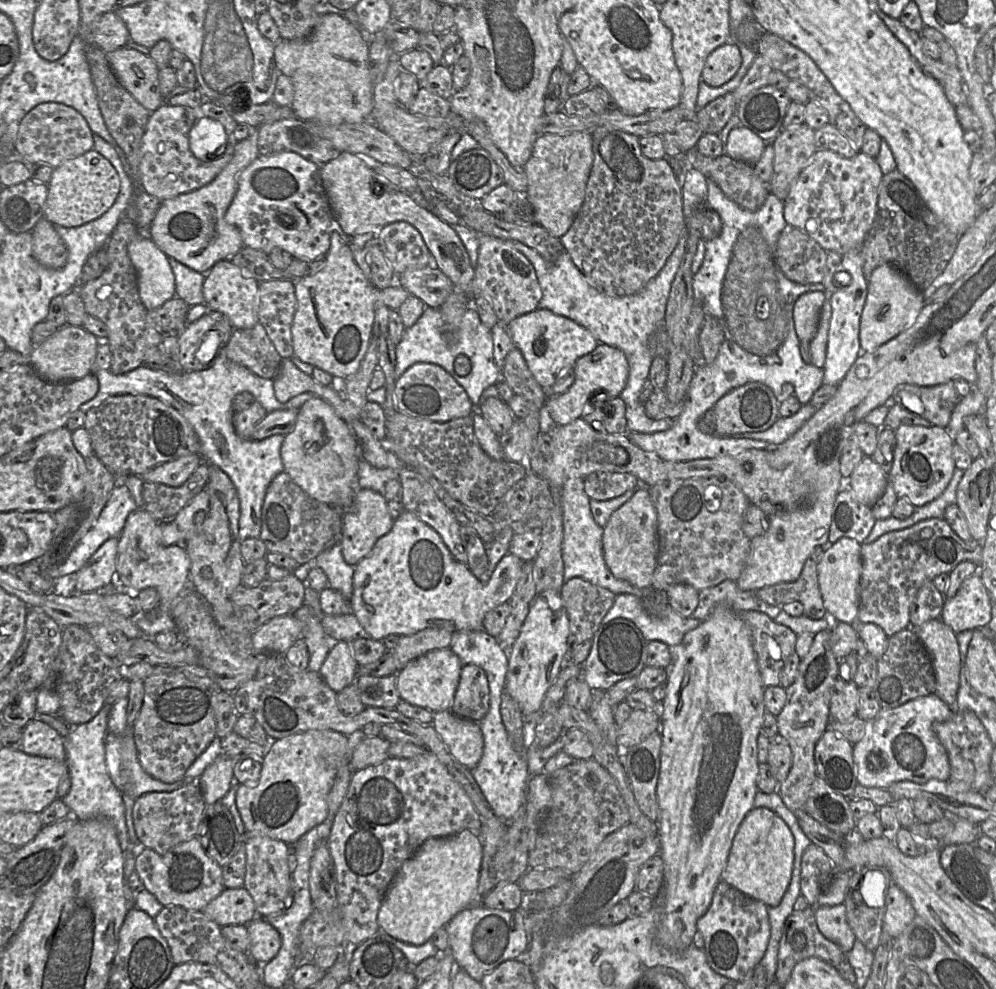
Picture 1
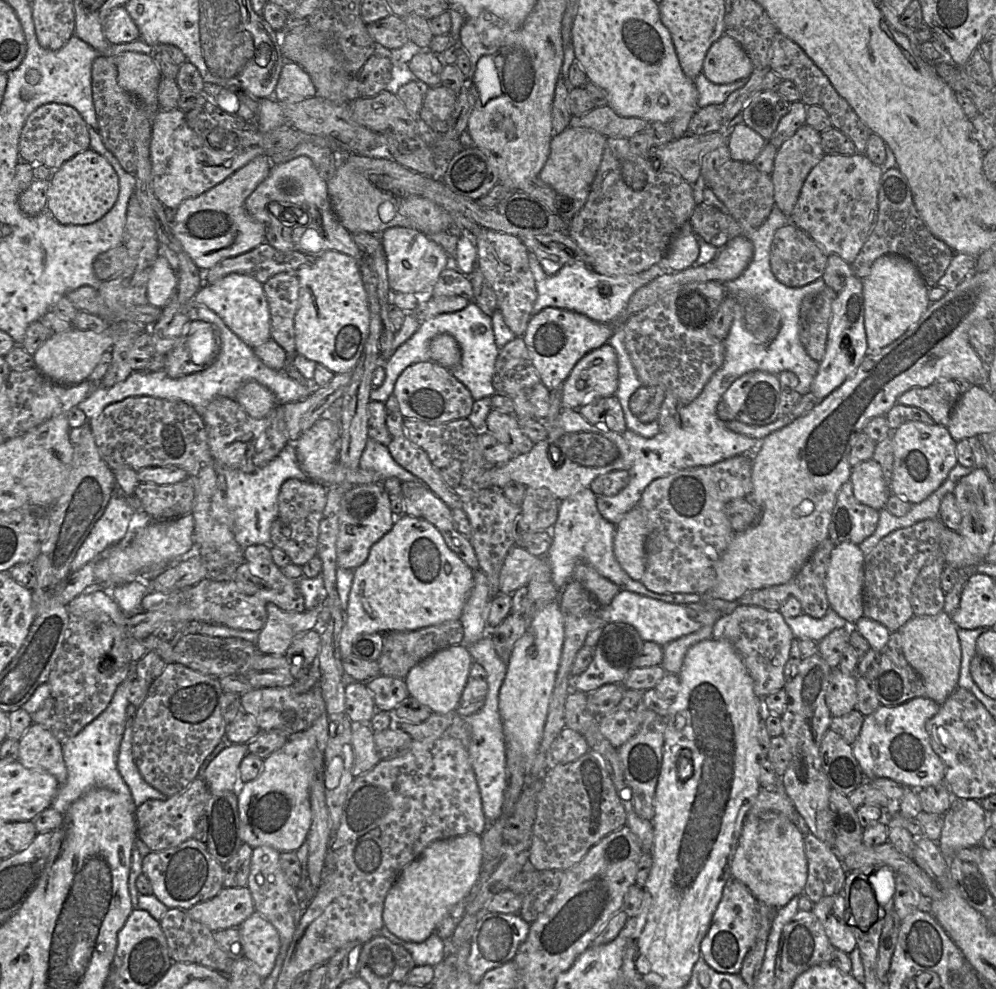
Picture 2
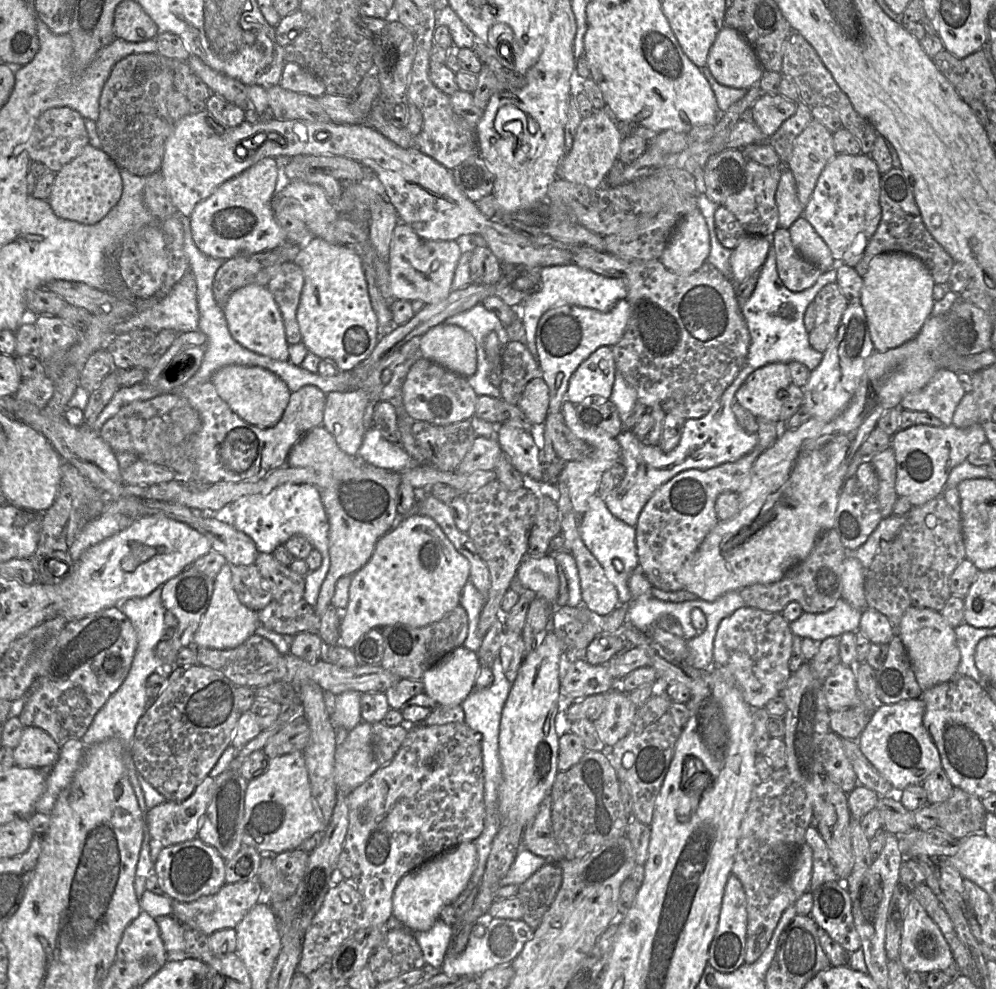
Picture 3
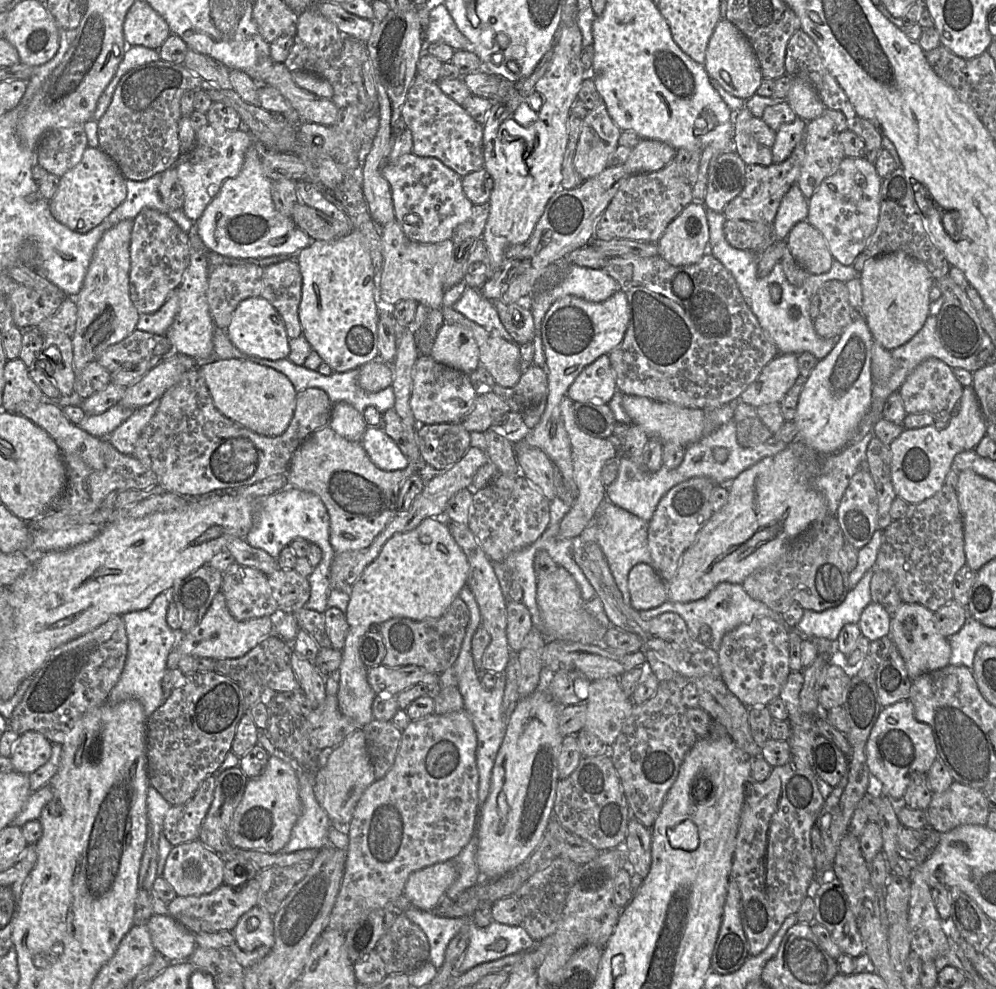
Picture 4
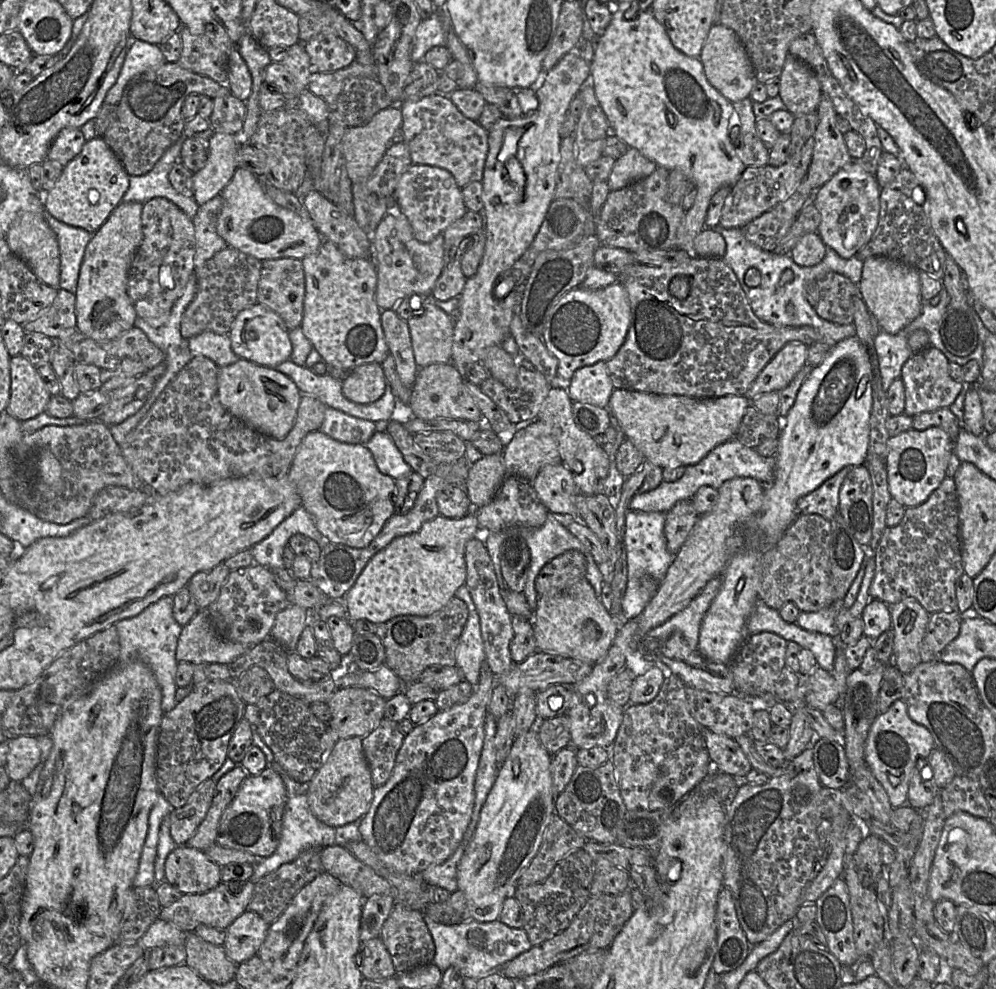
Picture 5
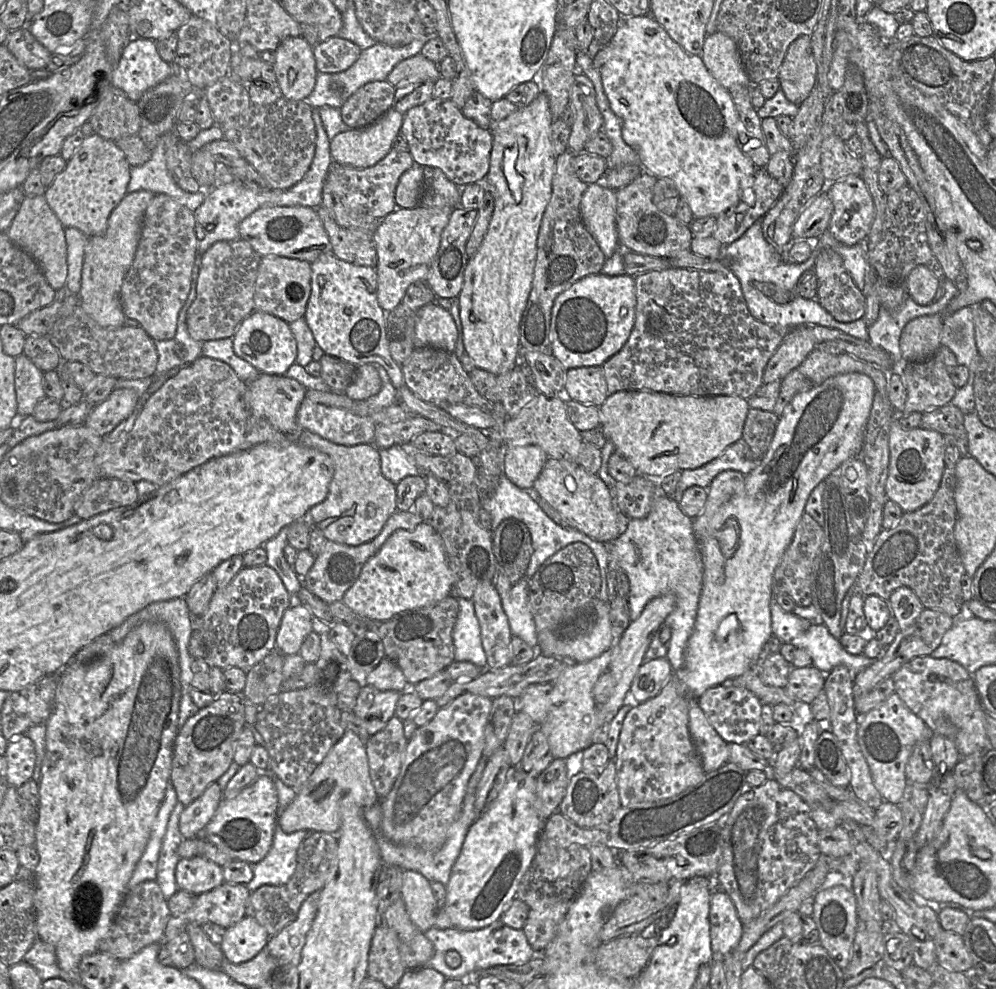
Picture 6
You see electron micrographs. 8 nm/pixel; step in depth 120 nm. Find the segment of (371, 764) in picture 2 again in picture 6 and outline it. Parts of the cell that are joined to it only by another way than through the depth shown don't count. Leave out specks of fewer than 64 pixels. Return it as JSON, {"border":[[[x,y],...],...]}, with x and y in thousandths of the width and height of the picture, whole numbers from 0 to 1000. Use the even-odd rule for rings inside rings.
{"border":[[[352,738],[346,739],[308,790],[297,799],[296,808],[280,826],[282,838],[289,843],[301,839],[338,842],[342,835],[341,813],[347,803],[352,804],[363,817],[382,811],[371,786],[366,750]]]}

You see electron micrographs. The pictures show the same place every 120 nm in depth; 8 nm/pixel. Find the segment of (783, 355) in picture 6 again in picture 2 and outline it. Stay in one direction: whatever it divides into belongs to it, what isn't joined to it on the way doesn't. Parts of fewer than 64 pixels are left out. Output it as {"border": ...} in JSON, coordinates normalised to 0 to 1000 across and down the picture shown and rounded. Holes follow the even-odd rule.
{"border":[[[756,375],[738,384],[724,405],[732,412],[738,425],[767,431],[782,421],[784,395],[781,379]]]}

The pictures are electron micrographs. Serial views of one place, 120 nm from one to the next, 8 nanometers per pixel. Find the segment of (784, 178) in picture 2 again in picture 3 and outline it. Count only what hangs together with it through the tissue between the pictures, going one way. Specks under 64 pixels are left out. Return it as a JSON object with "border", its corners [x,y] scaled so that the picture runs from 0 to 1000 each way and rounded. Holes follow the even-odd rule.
{"border":[[[815,120],[797,142],[789,170],[796,175],[800,198],[807,209],[814,200],[824,174],[839,156],[836,134],[820,121]]]}

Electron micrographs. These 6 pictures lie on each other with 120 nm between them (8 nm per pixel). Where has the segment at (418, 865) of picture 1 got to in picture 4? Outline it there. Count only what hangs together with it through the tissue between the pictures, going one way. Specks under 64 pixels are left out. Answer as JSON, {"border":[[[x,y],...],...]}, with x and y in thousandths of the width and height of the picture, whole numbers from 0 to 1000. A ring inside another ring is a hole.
{"border":[[[450,870],[415,882],[407,893],[405,906],[412,915],[434,922],[441,909],[459,888],[456,871]]]}

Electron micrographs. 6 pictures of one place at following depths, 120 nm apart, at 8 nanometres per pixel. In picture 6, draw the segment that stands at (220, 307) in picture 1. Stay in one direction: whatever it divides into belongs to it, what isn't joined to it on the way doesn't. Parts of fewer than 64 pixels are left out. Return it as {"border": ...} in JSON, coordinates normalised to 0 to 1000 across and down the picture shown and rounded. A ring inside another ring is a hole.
{"border":[[[255,314],[243,325],[233,343],[236,358],[262,377],[286,379],[297,365],[298,347],[289,327],[272,317]]]}

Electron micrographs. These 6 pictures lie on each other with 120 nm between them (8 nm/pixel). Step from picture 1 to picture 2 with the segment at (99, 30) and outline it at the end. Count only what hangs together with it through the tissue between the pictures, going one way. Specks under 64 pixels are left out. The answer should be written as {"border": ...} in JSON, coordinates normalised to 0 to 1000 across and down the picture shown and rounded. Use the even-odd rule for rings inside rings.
{"border":[[[124,6],[112,9],[103,22],[103,33],[112,44],[130,43],[141,38],[141,32]]]}

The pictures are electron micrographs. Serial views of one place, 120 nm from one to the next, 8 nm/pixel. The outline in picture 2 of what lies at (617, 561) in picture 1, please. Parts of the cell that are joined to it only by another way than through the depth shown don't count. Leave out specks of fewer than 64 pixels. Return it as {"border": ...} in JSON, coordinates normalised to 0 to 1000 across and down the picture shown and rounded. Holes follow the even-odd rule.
{"border":[[[642,512],[630,518],[618,530],[616,561],[623,574],[638,587],[643,587],[649,573],[648,548],[650,530]]]}

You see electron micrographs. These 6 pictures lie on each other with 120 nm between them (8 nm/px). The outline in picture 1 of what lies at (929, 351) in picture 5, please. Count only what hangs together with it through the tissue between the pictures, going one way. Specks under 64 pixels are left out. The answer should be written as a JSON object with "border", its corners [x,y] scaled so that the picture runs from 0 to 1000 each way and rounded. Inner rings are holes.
{"border":[[[951,385],[938,390],[903,389],[894,406],[903,407],[936,430],[949,433],[963,403],[956,385]]]}

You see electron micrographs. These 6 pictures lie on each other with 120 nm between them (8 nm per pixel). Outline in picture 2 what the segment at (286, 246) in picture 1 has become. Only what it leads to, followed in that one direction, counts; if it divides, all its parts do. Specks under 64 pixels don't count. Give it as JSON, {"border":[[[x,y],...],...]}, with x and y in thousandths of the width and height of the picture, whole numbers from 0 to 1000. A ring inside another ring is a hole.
{"border":[[[299,158],[285,165],[274,166],[268,179],[247,201],[246,209],[254,220],[268,228],[272,224],[270,206],[275,204],[294,207],[298,214],[300,214],[297,230],[293,233],[293,243],[296,253],[312,261],[319,259],[325,254],[337,253],[353,259],[361,270],[365,258],[357,249],[353,237],[343,229],[336,217],[330,201],[328,185],[310,159]],[[308,232],[315,232],[319,235],[322,242],[322,251],[320,254],[307,253],[302,250],[301,243]]]}

